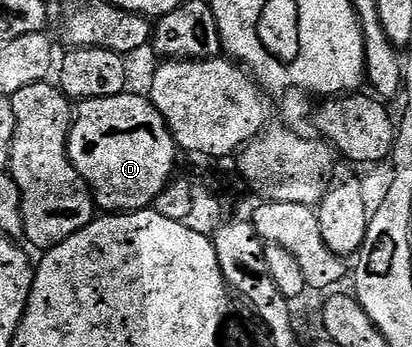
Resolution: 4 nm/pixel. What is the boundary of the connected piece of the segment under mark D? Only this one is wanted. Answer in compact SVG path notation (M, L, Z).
M125 90L116 96L81 100L75 105L72 129L68 135L68 157L92 189L97 209L105 213L137 212L139 208L153 207L155 200L173 179L176 152L178 145L168 124L147 95L135 96L132 90Z

